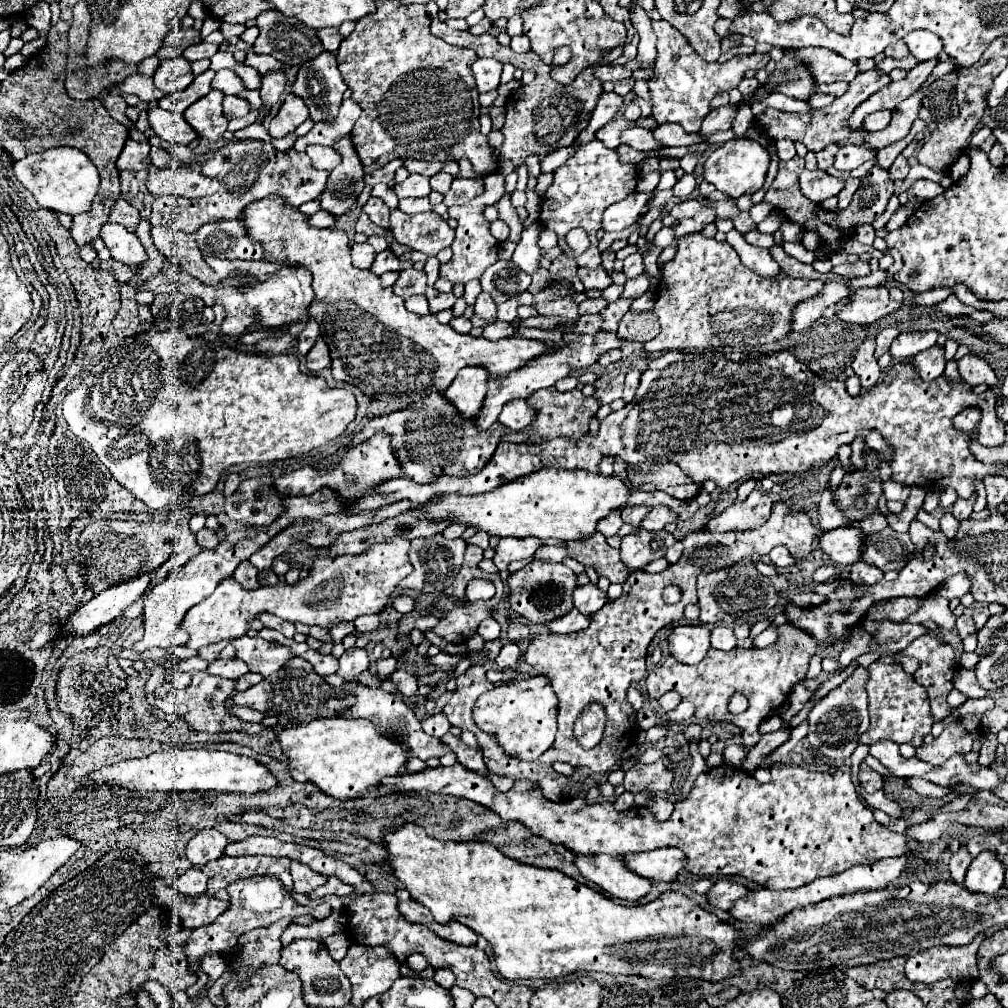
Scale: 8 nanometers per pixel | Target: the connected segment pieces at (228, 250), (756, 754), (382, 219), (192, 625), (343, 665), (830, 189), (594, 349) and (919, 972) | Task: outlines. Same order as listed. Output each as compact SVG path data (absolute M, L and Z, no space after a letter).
M212 221L196 233L196 243L204 255L222 259L262 259L264 249L256 241L248 241L242 221Z
M784 723L778 731L772 731L772 733L762 735L762 739L748 751L746 761L742 761L740 769L752 773L752 771L762 763L762 759L764 759L768 753L772 753L778 745L782 745L782 743L788 741L788 739L790 739L790 727L788 727L786 723Z
M370 197L370 199L364 203L362 211L370 217L372 223L376 223L376 225L388 229L388 215L390 215L390 209L388 209L388 205L384 205L384 203L380 201L380 197Z
M394 537L392 541L376 543L368 547L362 555L340 555L336 559L316 557L314 569L306 581L298 581L296 585L278 583L274 587L262 585L254 591L242 589L234 577L222 581L216 591L206 597L202 603L188 609L186 619L182 621L182 629L188 633L188 645L200 649L210 643L218 643L222 639L242 637L248 631L248 621L254 619L260 611L270 611L280 619L290 623L306 623L332 627L340 621L354 621L358 615L378 613L388 605L394 587L412 573L412 563L408 561L410 541L402 537Z
M356 647L346 649L344 655L342 655L338 661L340 661L340 667L338 667L336 673L338 673L342 679L346 679L346 681L356 679L356 677L358 677L362 671L366 671L368 665L370 665L370 659L368 659L366 649L356 649Z
M806 169L800 175L800 191L804 197L808 197L814 203L820 203L832 195L838 195L842 187L844 187L842 179L836 179L822 169L814 169L814 171Z
M600 331L596 335L582 335L580 341L574 341L570 345L566 345L564 349L556 349L556 351L548 351L546 355L530 361L528 365L512 371L510 375L504 375L504 377L496 377L496 379L490 379L488 381L488 393L486 393L486 399L480 407L480 411L476 413L474 417L474 425L476 429L488 429L496 419L498 419L498 413L502 409L502 405L506 401L512 401L512 399L526 399L530 393L538 391L538 389L544 389L544 387L552 387L558 379L570 375L572 369L580 369L580 367L588 367L592 363L598 361L598 357L610 349L618 349L620 347L620 339L616 333L606 333L606 331Z
M982 937L960 947L936 945L926 951L920 951L914 957L906 959L906 977L912 983L924 985L930 985L946 977L950 977L956 983L974 981L978 977L976 951L980 941Z

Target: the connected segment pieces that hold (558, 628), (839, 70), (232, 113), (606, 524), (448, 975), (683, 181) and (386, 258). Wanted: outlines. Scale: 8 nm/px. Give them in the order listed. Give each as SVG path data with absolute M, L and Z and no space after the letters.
M572 609L564 617L550 621L548 629L554 631L554 633L572 633L572 631L582 631L588 625L590 625L590 617L584 617L582 613L576 613L576 609Z
M824 47L786 49L786 53L792 55L794 59L800 59L816 83L826 83L826 85L834 81L850 83L858 75L856 61L848 61L842 55Z
M224 97L224 115L228 119L240 119L250 113L250 103L242 97Z
M616 511L616 513L610 513L608 517L604 517L604 519L600 521L598 531L600 531L602 535L606 535L606 537L612 537L612 535L618 533L618 529L620 529L622 525L624 525L624 521L622 521L622 517L620 517L620 511Z
M436 969L434 973L434 981L438 985L442 985L444 989L452 989L456 985L456 975L450 969Z
M684 175L676 181L676 185L672 187L674 191L674 197L688 197L692 191L696 189L696 181L694 181L694 175Z
M386 249L386 251L382 251L382 253L376 255L376 259L374 259L370 271L376 273L376 275L382 275L382 273L386 273L386 271L402 271L402 269L406 269L406 267L408 267L406 261L400 261L390 249Z

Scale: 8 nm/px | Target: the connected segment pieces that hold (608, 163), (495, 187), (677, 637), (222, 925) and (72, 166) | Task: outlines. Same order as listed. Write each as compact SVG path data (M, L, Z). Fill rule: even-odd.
M594 139L592 143L578 149L560 169L554 171L554 183L542 197L540 221L544 223L546 229L556 231L556 235L560 237L558 245L564 251L564 255L574 257L580 267L594 269L600 265L596 231L602 227L602 213L606 211L606 207L610 207L616 201L622 201L628 193L632 193L636 189L636 181L638 181L636 167L620 163L614 149L608 149L604 147L604 143ZM576 227L582 227L590 239L590 247L582 255L574 255L572 249L564 245L564 235Z
M492 173L488 177L484 177L484 193L476 199L472 199L466 205L460 207L448 207L448 215L452 215L458 222L455 229L455 239L451 245L453 257L440 267L440 275L442 279L448 279L450 283L468 283L470 279L478 279L486 267L490 267L492 263L498 261L496 253L498 253L498 241L492 237L490 233L490 223L486 221L486 217L482 215L486 205L492 205L500 199L500 195L504 195L504 175L502 173Z
M704 623L698 625L678 625L672 629L670 637L670 653L686 665L700 663L710 649L710 629Z
M260 875L260 877L248 877L248 879L234 881L232 885L228 885L228 895L230 895L228 909L220 917L216 917L214 923L192 929L190 939L184 943L184 953L188 957L190 973L200 969L200 959L206 957L208 953L228 953L236 945L238 937L246 931L252 931L258 927L268 927L282 917L298 917L302 913L308 913L316 919L324 919L332 913L332 909L328 905L326 905L326 909L322 909L322 907L310 909L310 907L298 905L292 899L292 895L284 889L284 885L272 875Z
M54 147L42 153L32 153L14 163L14 173L18 181L34 195L40 207L68 215L78 215L90 209L100 181L92 161L74 147Z

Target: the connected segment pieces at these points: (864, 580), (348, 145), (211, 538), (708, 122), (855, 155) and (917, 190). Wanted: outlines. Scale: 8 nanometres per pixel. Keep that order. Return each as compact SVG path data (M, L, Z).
M858 561L850 567L850 579L858 585L872 585L878 583L884 577L884 573L880 569L876 569L874 565L868 565L864 561Z
M350 137L338 141L334 149L342 153L342 163L330 173L326 189L320 195L320 203L328 213L342 215L356 203L356 197L364 189L364 167L360 165Z
M202 529L202 531L198 531L196 533L196 541L200 543L200 547L202 549L214 549L216 545L218 545L218 537L216 537L216 531L212 531L212 529Z
M726 105L726 107L720 107L720 109L714 109L706 115L704 123L702 123L702 129L698 131L698 135L702 139L708 139L710 135L714 135L716 131L726 131L730 129L732 125L732 119L734 119L734 105Z
M844 145L838 153L836 153L836 161L834 167L840 171L852 171L856 167L860 167L864 161L874 159L876 151L868 145Z
M918 179L912 187L910 187L910 193L912 195L916 195L916 197L920 197L920 199L932 199L932 197L936 197L936 195L940 195L944 191L944 187L940 185L940 183L934 183L934 181L930 181L930 179Z

